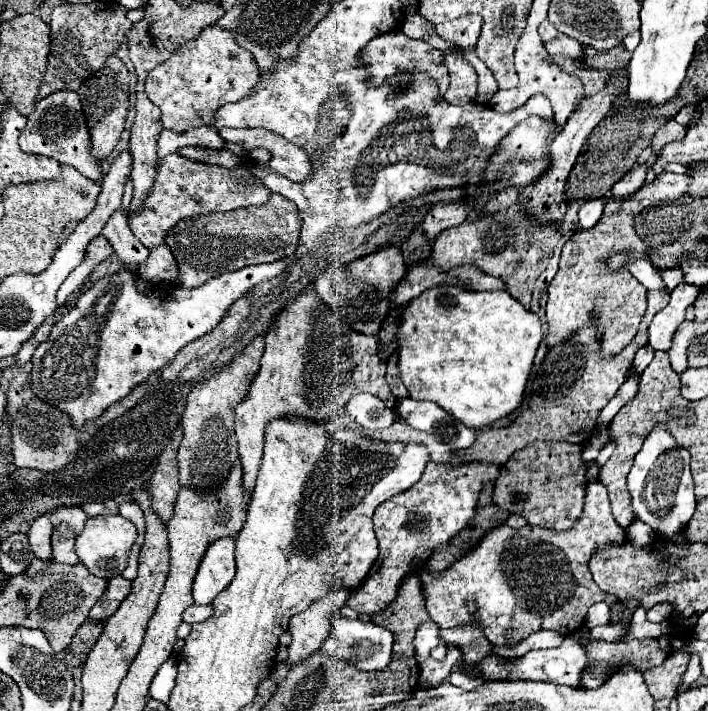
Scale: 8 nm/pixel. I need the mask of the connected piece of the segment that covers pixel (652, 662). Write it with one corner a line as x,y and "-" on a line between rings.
581,629
577,635
589,655
587,671
583,671
583,687
587,689
601,687
611,677
611,673
615,673
623,663
633,665
635,671
639,673
645,673
647,669
659,667
665,661
663,651
655,647
655,639
601,643
601,641
583,641
585,629

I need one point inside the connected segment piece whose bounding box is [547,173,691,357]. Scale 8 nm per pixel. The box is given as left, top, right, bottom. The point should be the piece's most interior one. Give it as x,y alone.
585,289

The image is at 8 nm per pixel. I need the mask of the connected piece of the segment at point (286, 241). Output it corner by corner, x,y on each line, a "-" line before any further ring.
271,195
269,203
261,207
245,207
229,213
201,215
199,219
183,219
171,229
165,243
173,251
179,265
177,287
193,289
211,277
237,271
253,263
281,261
295,255
299,243
301,217
297,207
283,195

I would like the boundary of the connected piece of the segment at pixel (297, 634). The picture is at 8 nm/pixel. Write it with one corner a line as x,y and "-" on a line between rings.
335,589
325,597
317,599
315,603
311,603
311,607
303,613
291,617
289,631
293,635
293,641
289,645
287,663
301,663
319,649
319,643
331,631
333,617
337,609
347,601
347,595
347,589

